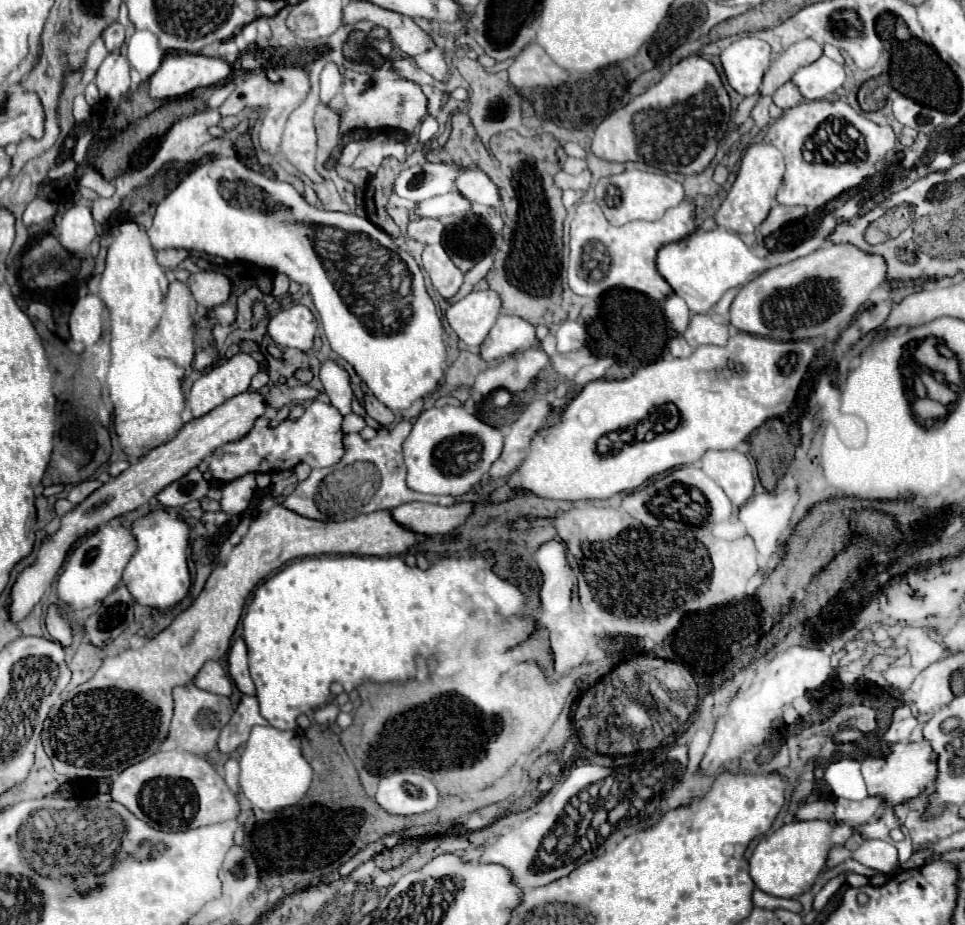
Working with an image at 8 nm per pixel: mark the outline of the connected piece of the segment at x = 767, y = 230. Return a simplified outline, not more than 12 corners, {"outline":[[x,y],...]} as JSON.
{"outline":[[774,204],[760,232],[770,236],[780,226],[806,214],[802,206]]}

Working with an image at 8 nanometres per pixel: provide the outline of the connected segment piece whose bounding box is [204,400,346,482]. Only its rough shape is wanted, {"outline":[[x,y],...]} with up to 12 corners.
{"outline":[[314,400],[296,422],[252,432],[212,454],[206,480],[336,466],[344,416]]}

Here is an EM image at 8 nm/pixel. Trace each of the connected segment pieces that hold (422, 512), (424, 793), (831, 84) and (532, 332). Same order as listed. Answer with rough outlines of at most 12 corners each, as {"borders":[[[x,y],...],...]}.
{"borders":[[[408,502],[392,518],[420,536],[460,526],[472,504],[438,506]],[[382,778],[376,802],[394,816],[430,812],[438,800],[428,778]],[[822,56],[800,68],[792,82],[804,100],[834,96],[844,66]],[[500,316],[480,346],[494,362],[536,344],[536,328]]]}

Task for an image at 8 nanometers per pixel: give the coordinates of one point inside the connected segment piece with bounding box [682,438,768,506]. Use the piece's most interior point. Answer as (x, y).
(730, 469)

